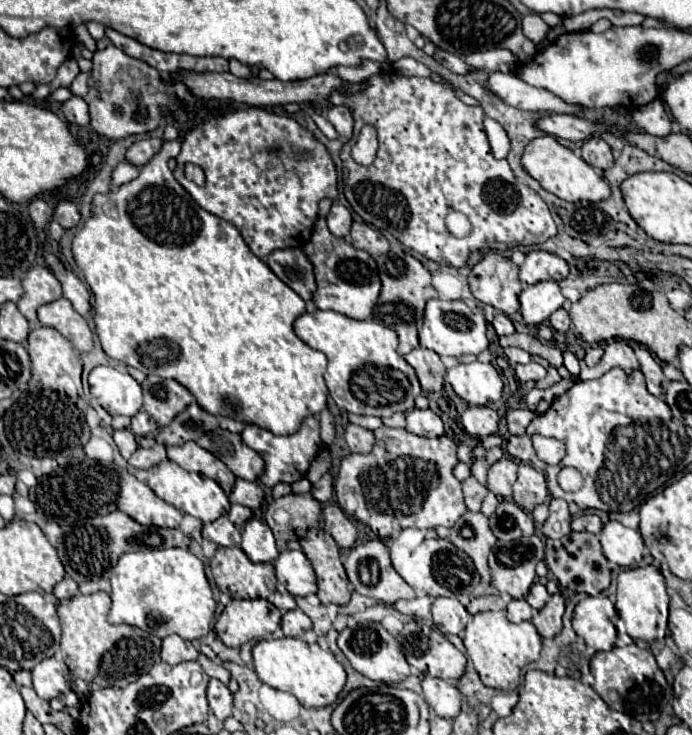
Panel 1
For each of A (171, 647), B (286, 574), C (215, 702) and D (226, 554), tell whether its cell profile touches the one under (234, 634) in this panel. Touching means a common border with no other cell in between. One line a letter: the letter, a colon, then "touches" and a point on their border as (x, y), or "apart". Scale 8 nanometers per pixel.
A: apart
B: apart
C: apart
D: touches (250, 599)

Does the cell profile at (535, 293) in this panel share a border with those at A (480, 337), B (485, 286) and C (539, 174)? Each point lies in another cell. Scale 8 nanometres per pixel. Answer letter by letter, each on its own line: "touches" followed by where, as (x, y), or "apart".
A: apart
B: touches (518, 299)
C: apart

